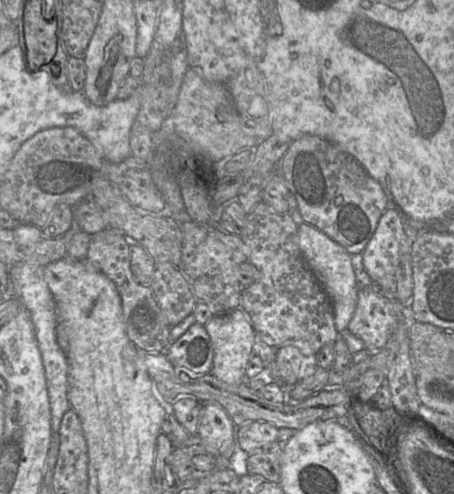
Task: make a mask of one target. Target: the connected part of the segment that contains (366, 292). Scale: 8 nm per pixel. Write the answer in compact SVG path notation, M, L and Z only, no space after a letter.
M373 284L358 291L356 309L348 331L365 343L368 351L386 346L398 323L393 304Z

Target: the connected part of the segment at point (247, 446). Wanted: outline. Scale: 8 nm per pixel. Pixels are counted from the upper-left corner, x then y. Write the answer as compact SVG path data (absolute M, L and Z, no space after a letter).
M266 422L245 423L236 430L238 449L251 455L265 445L278 441L278 431L278 428Z

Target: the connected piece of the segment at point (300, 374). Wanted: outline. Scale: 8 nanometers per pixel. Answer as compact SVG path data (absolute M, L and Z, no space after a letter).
M287 345L278 348L270 375L280 386L295 385L314 375L317 368L316 355L305 355L299 348Z

